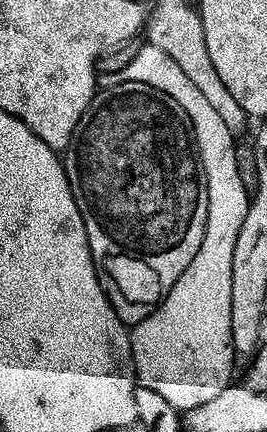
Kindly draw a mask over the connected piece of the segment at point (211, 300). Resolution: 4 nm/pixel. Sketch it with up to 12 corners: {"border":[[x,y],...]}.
{"border":[[161,48],[115,82],[185,108],[207,185],[197,256],[130,331],[136,379],[186,412],[232,385],[237,138]]}

